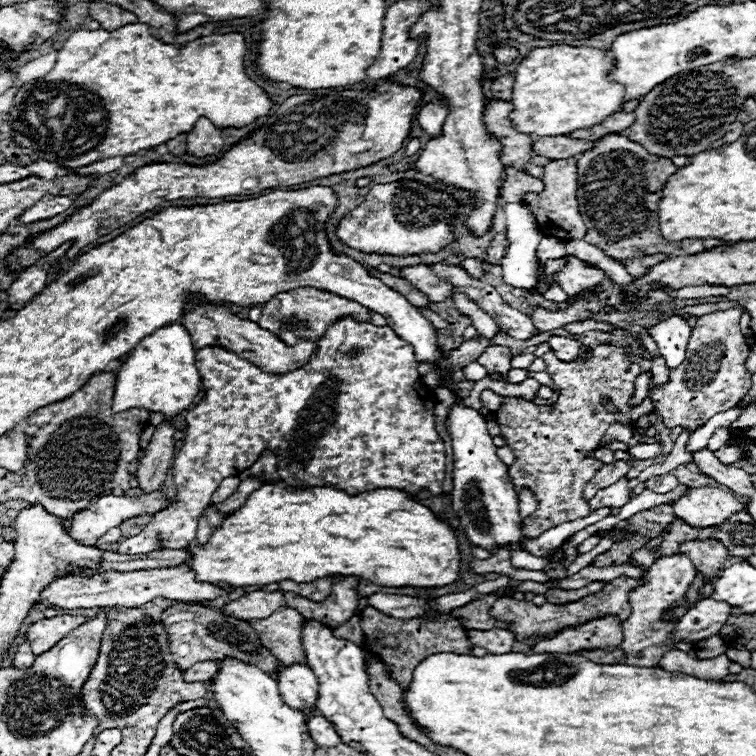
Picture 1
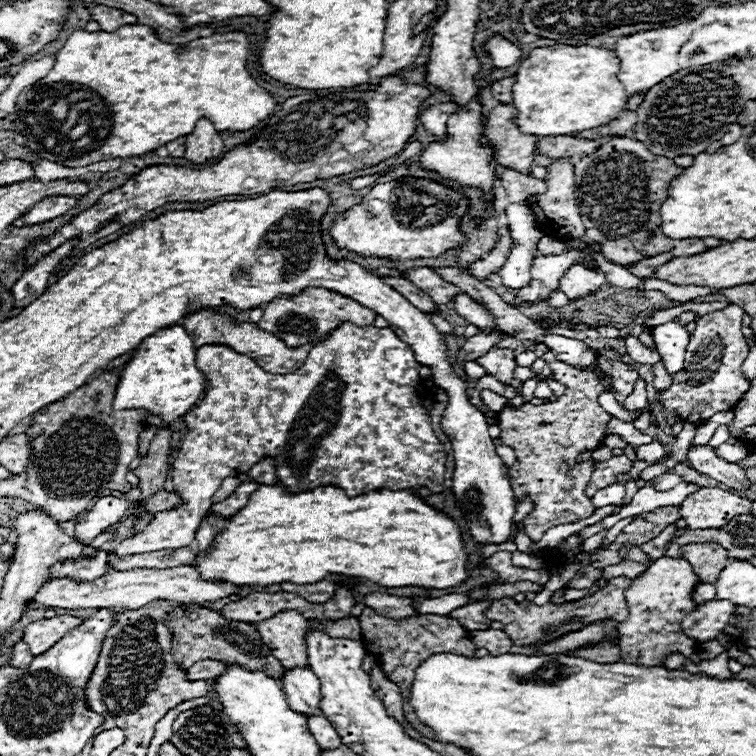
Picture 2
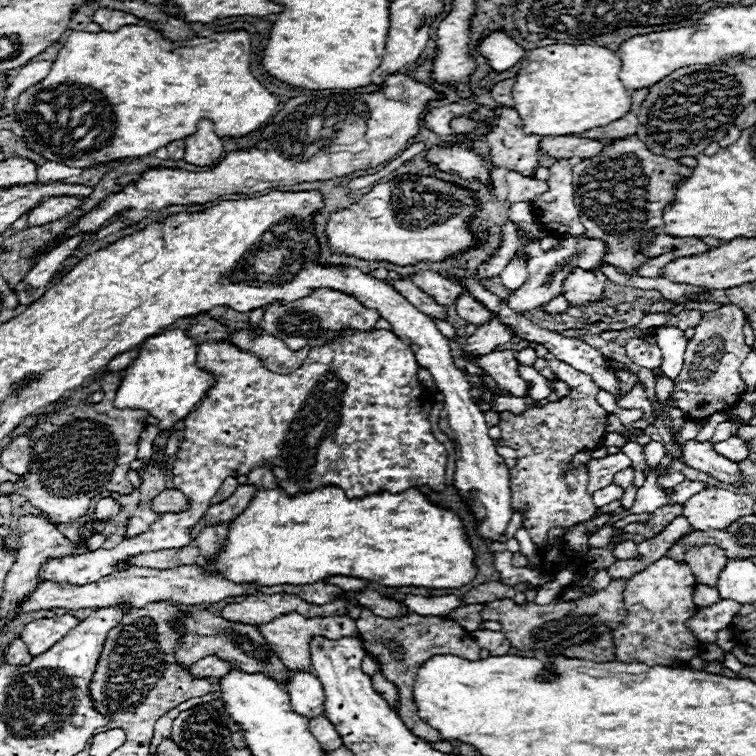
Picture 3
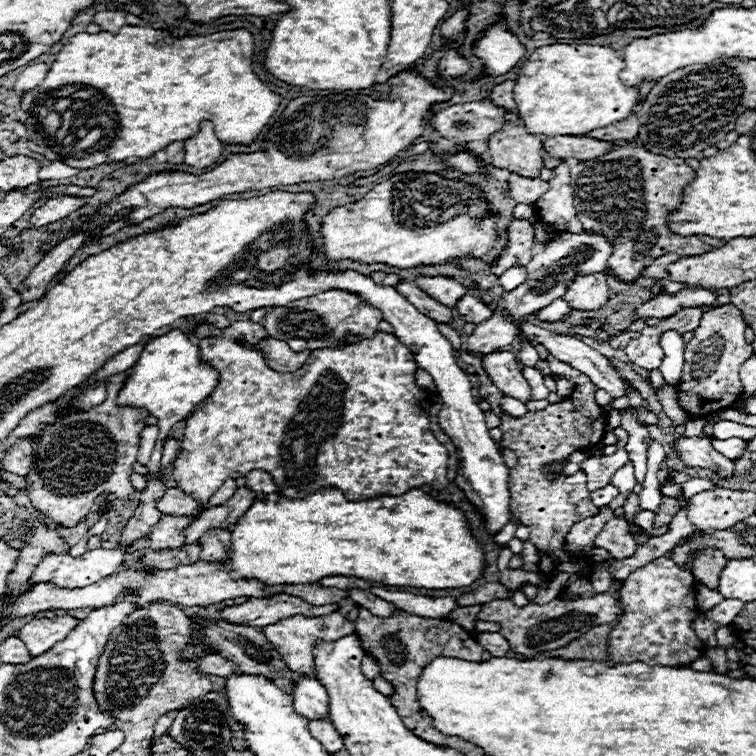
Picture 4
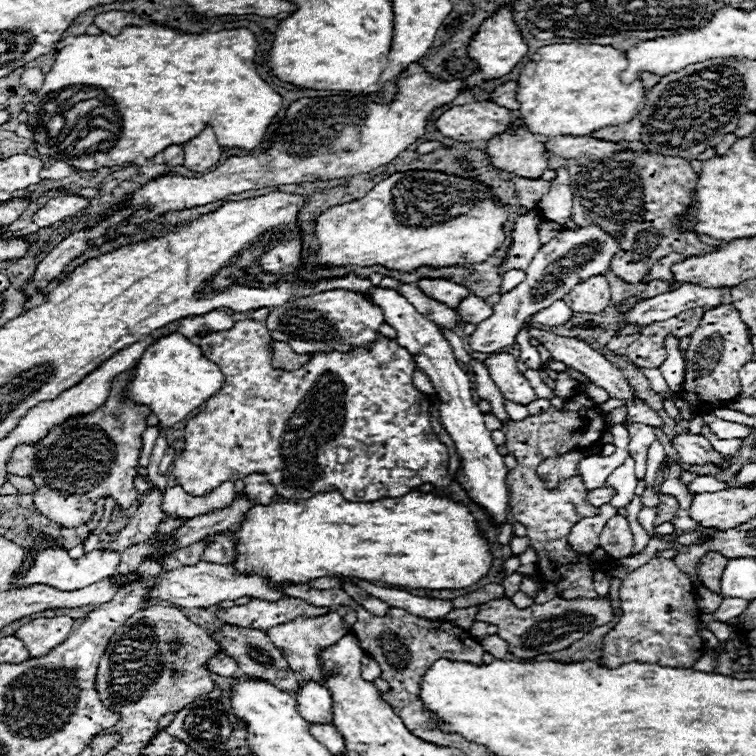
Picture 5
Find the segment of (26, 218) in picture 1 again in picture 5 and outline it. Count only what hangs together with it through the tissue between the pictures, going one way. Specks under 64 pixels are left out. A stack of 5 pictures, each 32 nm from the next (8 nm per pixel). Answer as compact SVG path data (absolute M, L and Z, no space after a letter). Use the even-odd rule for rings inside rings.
M62 194L62 196L56 196L56 198L50 198L32 218L32 222L38 226L38 228L46 228L46 226L52 226L56 222L62 222L66 220L68 216L74 216L76 212L88 208L90 200L84 198L84 196L74 196L74 194Z

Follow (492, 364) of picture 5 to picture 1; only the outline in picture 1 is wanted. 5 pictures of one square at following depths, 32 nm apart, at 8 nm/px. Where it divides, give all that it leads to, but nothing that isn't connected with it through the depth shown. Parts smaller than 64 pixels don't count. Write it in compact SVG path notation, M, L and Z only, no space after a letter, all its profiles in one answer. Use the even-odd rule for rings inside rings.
M492 344L492 346L490 346L490 348L476 360L476 362L482 364L482 366L488 370L488 374L498 372L498 374L502 374L502 376L506 378L508 372L512 370L512 364L510 364L512 356L514 356L514 354L510 352L510 348Z

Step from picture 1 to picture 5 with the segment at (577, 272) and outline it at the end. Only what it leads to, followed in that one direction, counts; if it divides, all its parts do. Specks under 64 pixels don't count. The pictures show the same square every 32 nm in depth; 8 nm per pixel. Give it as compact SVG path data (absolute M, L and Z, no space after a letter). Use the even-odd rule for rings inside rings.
M600 274L596 278L580 282L572 292L564 296L564 302L572 312L582 312L582 314L602 312L606 306L610 306L610 290L606 278Z

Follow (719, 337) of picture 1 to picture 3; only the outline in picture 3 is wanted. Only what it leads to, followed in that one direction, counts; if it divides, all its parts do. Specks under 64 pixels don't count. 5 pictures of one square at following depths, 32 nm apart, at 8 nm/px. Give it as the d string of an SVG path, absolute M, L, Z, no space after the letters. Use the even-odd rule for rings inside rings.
M726 304L718 310L706 312L696 326L694 336L690 338L684 354L684 368L674 380L674 404L684 412L686 420L702 420L714 412L730 410L746 386L740 378L740 366L746 356L752 352L752 346L744 342L744 314L738 306Z

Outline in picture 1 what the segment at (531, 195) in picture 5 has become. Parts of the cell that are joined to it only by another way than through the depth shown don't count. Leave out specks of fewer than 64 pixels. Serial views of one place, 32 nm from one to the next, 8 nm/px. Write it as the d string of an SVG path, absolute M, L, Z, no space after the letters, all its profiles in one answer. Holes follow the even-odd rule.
M504 168L504 198L506 198L506 202L520 202L524 198L524 194L540 192L540 190L544 190L542 180L530 176L530 174L518 172L514 168Z

